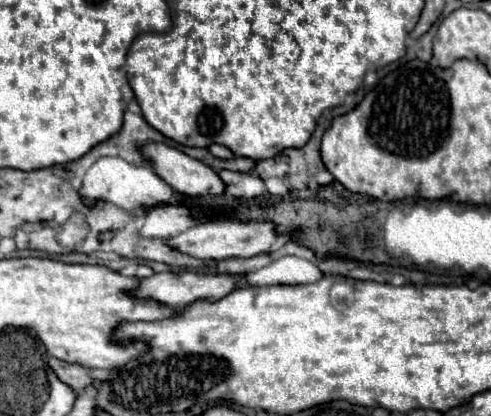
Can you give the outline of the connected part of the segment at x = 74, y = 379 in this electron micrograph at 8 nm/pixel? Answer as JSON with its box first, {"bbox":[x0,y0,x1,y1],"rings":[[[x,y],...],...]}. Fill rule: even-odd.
{"bbox":[47,357,95,391],"rings":[[[47,357],[47,365],[53,369],[53,373],[57,375],[59,381],[63,381],[65,385],[69,385],[75,391],[81,391],[85,387],[89,387],[95,379],[89,377],[89,369],[81,367],[81,365],[71,365],[71,363],[63,363],[55,357]]]}

